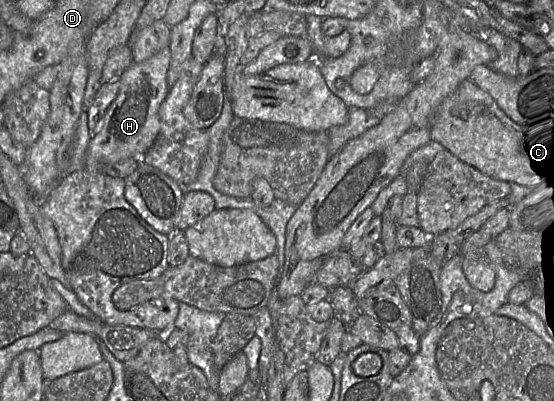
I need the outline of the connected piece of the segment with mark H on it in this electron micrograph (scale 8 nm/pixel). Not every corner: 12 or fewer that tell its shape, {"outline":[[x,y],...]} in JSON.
{"outline":[[170,47],[133,62],[84,168],[141,161],[169,93]]}

